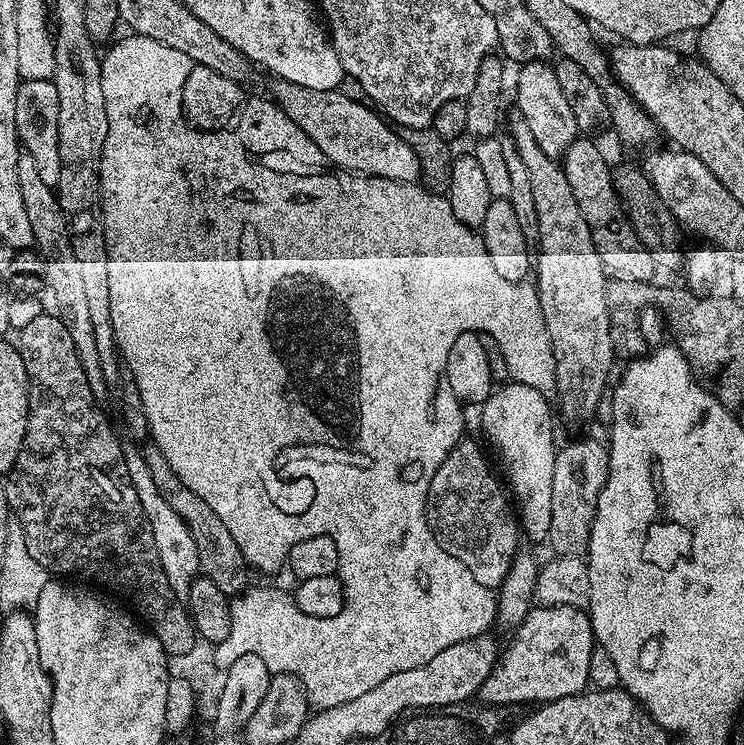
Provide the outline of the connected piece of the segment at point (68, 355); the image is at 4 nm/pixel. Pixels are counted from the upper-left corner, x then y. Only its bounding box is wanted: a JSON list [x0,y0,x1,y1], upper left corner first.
[2,314,198,656]

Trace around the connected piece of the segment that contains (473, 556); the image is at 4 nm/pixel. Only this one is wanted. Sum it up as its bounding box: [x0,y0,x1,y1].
[428,439,522,590]

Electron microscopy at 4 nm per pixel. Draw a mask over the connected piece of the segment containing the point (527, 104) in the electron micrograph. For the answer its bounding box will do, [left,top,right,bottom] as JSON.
[516,60,578,161]

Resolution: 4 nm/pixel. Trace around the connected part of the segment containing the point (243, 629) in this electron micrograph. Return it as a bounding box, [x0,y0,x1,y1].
[214,586,332,677]

